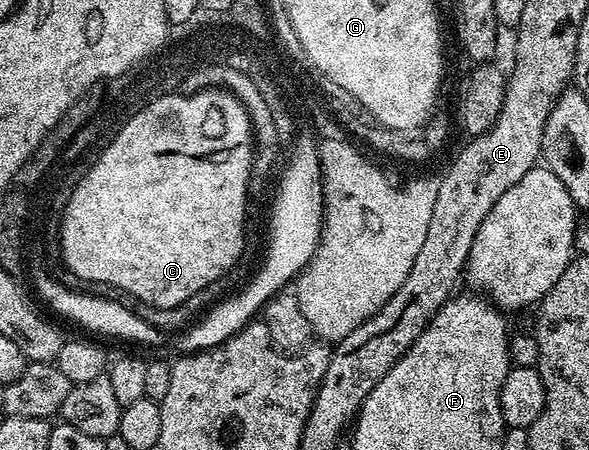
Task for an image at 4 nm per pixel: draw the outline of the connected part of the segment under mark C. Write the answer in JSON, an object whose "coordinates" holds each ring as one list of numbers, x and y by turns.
{"coordinates":[[204,89,201,92,184,94,173,92,168,97,155,99,145,110,139,111,135,116,130,118,117,134,96,154,95,160,90,164,81,177,81,181,74,186,73,191,69,194,69,201,65,204,65,210,61,214,60,221,60,256,63,258,63,265,66,270,75,275,79,275,83,279,91,279,99,283,111,283,115,287,123,287,123,291,127,291,131,295,135,295,144,301,147,305,154,305,160,309,170,309,179,303,183,303,183,299,191,299,191,295,195,295,195,291,199,291,203,287,220,282,221,276,236,263,241,257,241,252,245,249,245,204,249,201,249,176,253,173,253,153,255,154,255,130,253,123,249,119,249,113,245,110,245,104,238,97,233,96,228,89]]}

